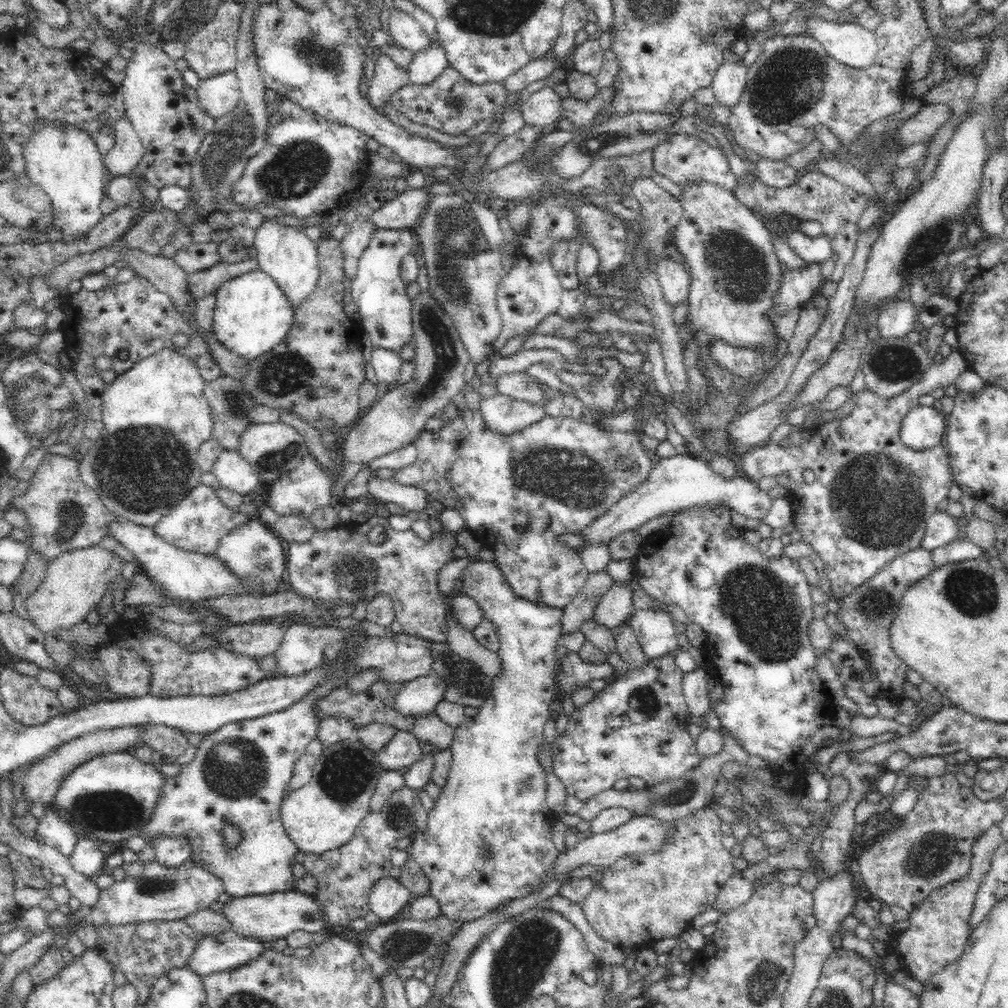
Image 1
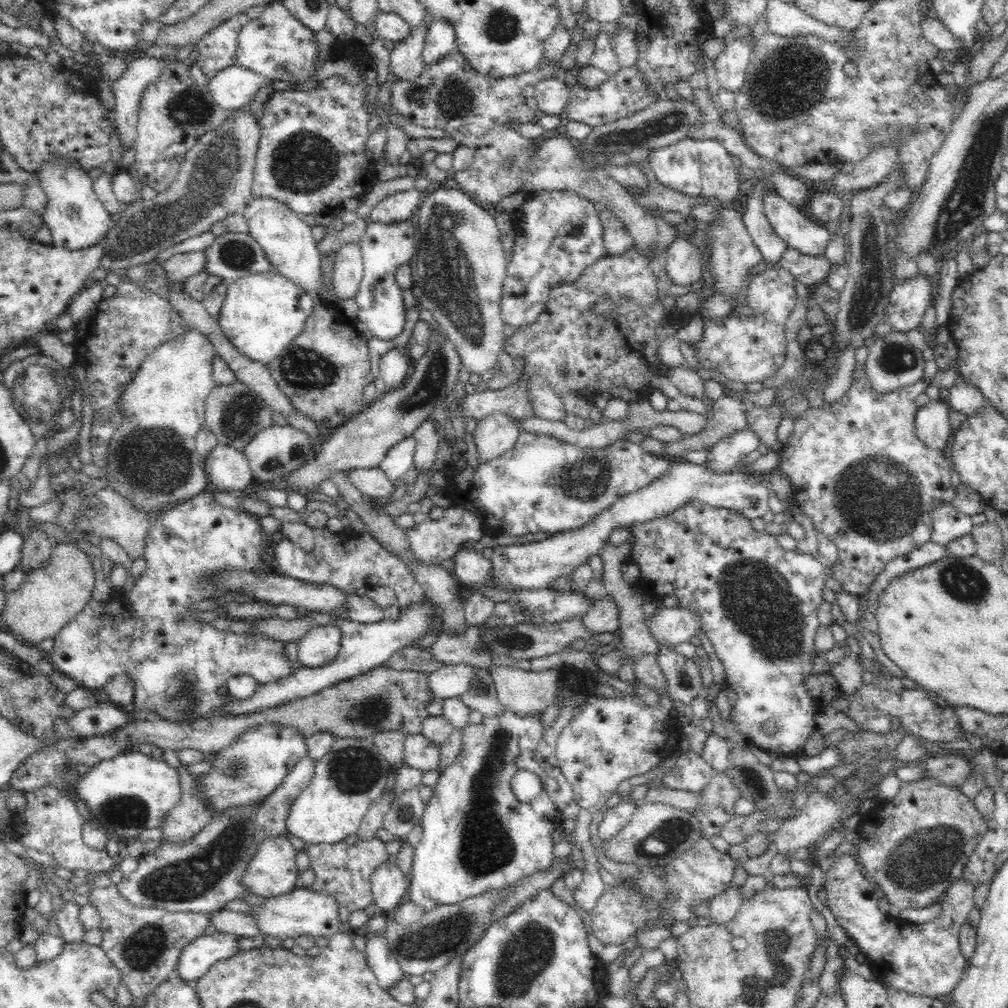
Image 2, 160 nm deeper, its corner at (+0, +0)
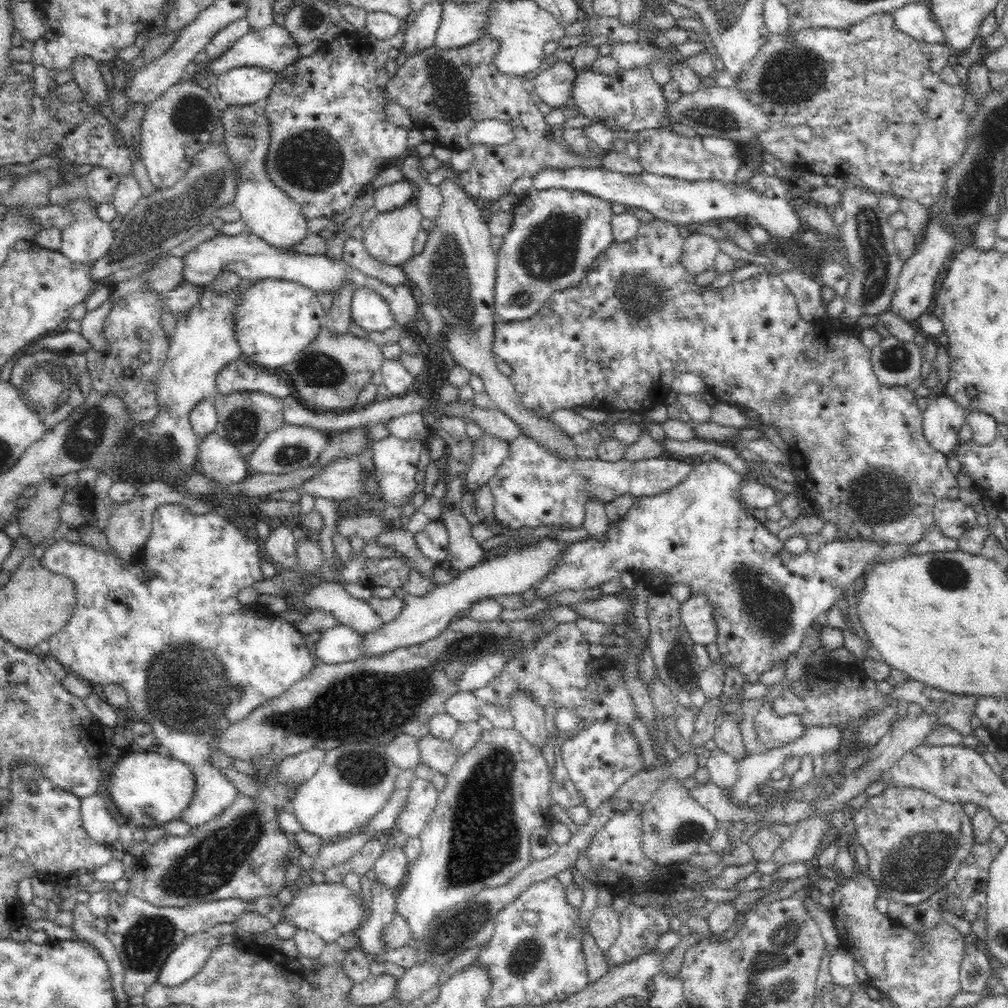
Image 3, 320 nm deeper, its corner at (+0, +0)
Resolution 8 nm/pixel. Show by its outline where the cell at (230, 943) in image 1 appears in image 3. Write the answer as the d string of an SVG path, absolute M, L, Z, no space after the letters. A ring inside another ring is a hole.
M202 931L187 936L164 960L157 983L172 988L187 982L204 966L218 944L221 943L215 933Z

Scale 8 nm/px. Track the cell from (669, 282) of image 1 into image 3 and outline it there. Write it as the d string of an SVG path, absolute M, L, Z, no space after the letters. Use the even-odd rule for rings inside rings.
M693 233L684 242L682 265L688 273L698 275L714 268L715 259L721 250L717 239L706 234Z

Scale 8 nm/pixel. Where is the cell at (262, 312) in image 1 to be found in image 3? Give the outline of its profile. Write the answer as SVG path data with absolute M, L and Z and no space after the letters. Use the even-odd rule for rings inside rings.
M268 278L242 294L235 310L234 332L246 359L266 370L280 371L315 341L324 318L325 310L312 290L296 282Z

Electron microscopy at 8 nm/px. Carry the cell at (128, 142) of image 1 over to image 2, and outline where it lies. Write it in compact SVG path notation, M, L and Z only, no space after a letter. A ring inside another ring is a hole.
M146 55L142 56L142 58L134 58L132 62L127 62L126 70L122 73L122 76L114 81L113 94L115 95L115 109L112 114L112 119L118 130L118 134L120 134L123 146L133 146L135 144L137 115L142 93L158 80L158 77L170 61L178 60L171 60L171 58L162 60L161 58L150 58Z

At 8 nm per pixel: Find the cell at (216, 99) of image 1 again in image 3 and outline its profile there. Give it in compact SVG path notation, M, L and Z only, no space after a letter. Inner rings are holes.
M238 66L221 74L214 87L219 91L221 104L244 106L259 103L270 94L282 71L274 72L261 66Z

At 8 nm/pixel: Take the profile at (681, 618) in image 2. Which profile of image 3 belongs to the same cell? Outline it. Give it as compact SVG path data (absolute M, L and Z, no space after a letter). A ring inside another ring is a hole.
M691 594L681 604L680 614L694 642L705 645L716 642L718 627L713 606L705 594Z

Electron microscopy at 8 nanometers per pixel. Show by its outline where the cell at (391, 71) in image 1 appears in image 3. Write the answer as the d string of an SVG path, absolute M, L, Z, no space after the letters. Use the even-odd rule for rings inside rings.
M438 2L425 4L414 20L414 24L406 30L404 47L400 48L401 57L414 54L416 50L424 50L426 46L435 44L436 33L442 22L442 5Z

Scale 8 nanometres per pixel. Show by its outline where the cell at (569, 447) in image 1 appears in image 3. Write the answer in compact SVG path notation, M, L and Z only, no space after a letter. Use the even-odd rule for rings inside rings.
M520 435L510 441L509 455L497 468L496 474L487 482L494 494L494 512L503 526L514 530L521 526L532 526L538 528L543 524L560 524L563 528L579 528L583 526L585 503L589 499L598 499L602 503L615 500L618 496L634 495L634 497L652 497L666 490L670 490L679 482L682 482L693 466L686 463L683 458L676 459L667 456L658 456L647 459L640 459L636 462L624 461L605 462L600 458L588 460L580 457L564 461L558 459L548 449L540 447L536 441Z

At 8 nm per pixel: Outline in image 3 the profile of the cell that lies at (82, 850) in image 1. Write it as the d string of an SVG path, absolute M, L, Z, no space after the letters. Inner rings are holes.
M103 789L81 799L81 817L88 835L94 841L111 847L120 839L120 824Z

